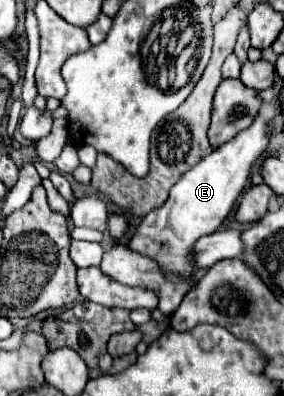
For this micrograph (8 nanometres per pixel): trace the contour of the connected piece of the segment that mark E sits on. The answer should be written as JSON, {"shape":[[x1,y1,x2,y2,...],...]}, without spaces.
{"shape":[[260,117,252,123,252,127,244,129,232,141,214,149,212,155,204,157,198,165,186,171,178,183,172,187,168,201,152,209,142,223,132,233,128,247,154,259,168,273,176,273,180,277,188,277,194,273,194,243,202,235,214,233,222,221,228,217,236,199,244,191,244,185,250,177,252,163,264,153,268,145,268,127]]}

